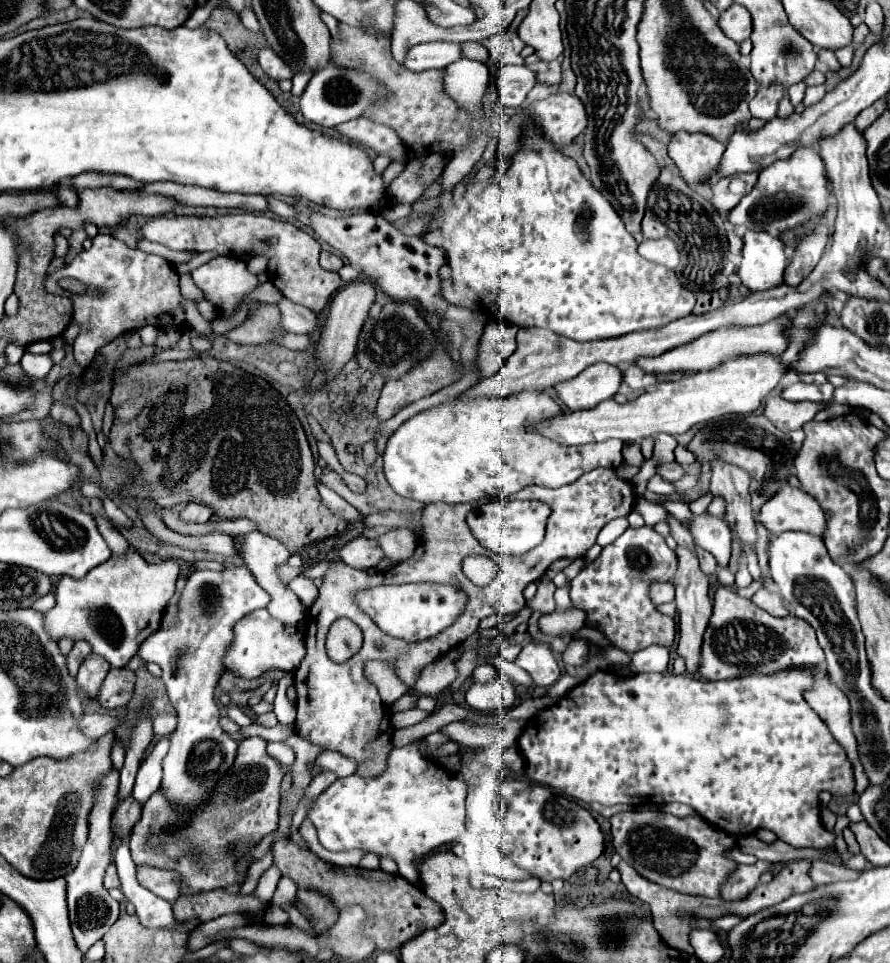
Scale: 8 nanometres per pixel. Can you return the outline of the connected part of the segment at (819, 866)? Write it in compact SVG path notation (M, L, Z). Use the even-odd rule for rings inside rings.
M813 860L811 878L819 886L823 882L837 882L837 880L856 880L862 871L855 871L845 866L829 864L827 860Z

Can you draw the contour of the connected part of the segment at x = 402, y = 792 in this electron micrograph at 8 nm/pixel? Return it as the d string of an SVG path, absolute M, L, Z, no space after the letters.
M417 740L403 746L393 748L387 756L385 772L379 776L359 776L351 774L347 778L337 778L327 790L323 790L309 806L307 818L315 824L319 832L319 842L333 852L341 850L365 850L377 856L389 856L397 862L399 874L409 882L417 880L417 862L429 854L431 850L439 848L441 844L455 842L465 830L465 796L467 786L459 780L453 772L451 776L443 766L425 760L417 750Z

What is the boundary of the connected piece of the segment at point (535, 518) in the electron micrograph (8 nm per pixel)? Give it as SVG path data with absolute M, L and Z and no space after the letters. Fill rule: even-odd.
M497 500L487 502L473 508L467 514L469 528L473 536L485 546L497 552L499 556L521 556L523 552L531 550L529 546L539 544L545 534L545 520L549 514L549 506L535 502L535 500ZM521 530L521 532L519 532Z

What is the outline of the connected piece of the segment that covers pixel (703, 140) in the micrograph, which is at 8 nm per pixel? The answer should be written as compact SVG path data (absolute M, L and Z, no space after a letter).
M679 132L669 142L671 160L677 164L683 180L693 188L699 188L701 182L719 170L723 152L725 144L707 138L707 134Z

